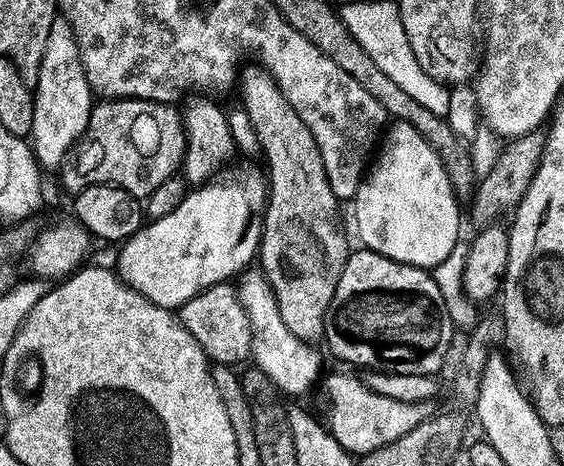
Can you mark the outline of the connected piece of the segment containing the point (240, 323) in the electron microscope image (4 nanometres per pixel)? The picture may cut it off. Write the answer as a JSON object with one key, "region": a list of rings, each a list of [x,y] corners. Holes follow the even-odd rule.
{"region":[[[219,284],[200,291],[192,300],[180,308],[180,320],[184,328],[198,341],[207,359],[218,364],[239,364],[251,357],[254,349],[254,333],[246,315],[246,309],[238,298],[233,285]],[[215,358],[215,359],[214,359]]]}

